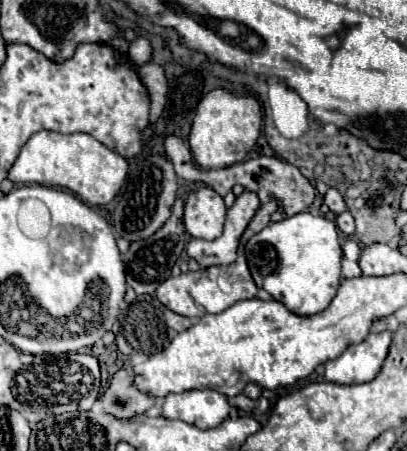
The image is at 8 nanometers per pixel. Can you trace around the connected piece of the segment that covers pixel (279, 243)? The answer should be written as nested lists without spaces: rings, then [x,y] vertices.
[[[303,212],[303,214],[283,218],[281,222],[271,222],[267,228],[263,228],[247,242],[245,254],[255,284],[267,290],[277,302],[285,304],[291,312],[299,316],[313,316],[323,312],[333,300],[333,296],[337,294],[337,288],[341,284],[343,250],[339,246],[339,234],[335,224],[323,216],[313,216],[309,212]]]

